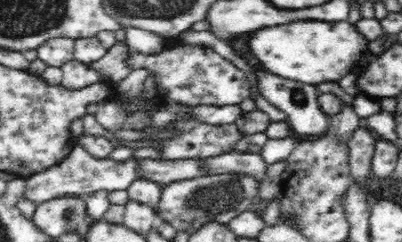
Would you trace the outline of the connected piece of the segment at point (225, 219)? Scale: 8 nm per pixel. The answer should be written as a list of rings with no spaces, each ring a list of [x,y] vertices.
[[[217,174],[177,179],[161,187],[158,198],[158,216],[168,225],[176,220],[180,222],[200,222],[207,224],[218,222],[227,225],[238,213],[251,210],[253,200],[258,196],[258,182],[252,176],[241,174]]]

